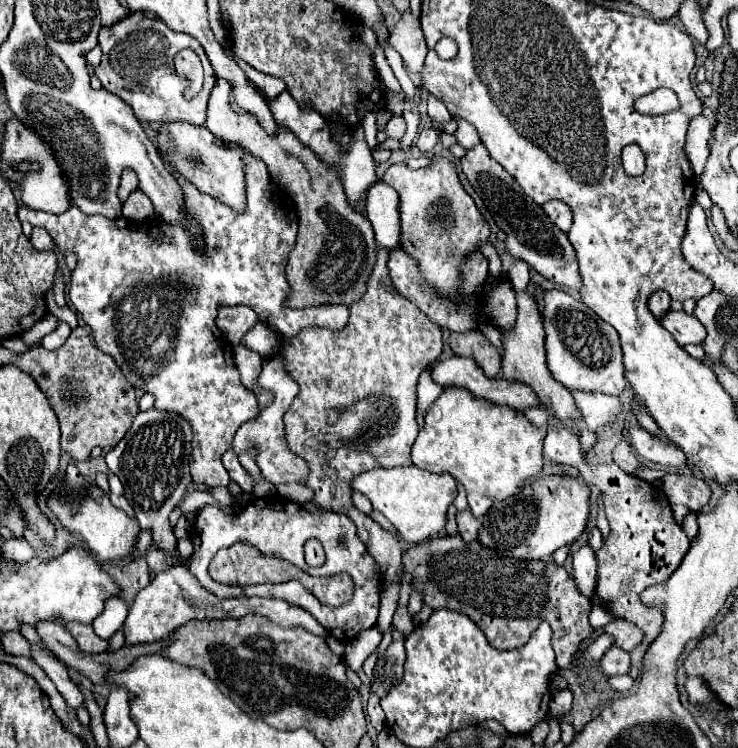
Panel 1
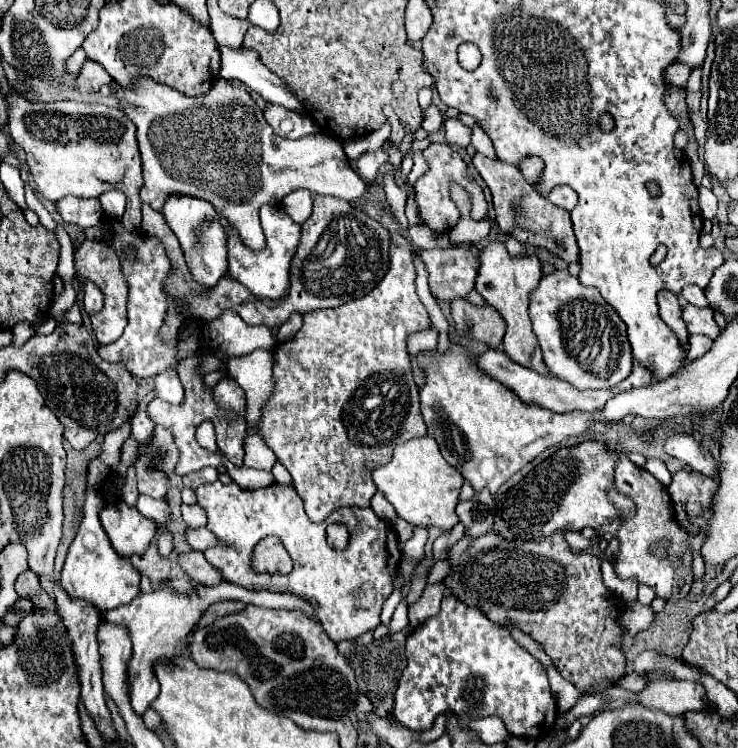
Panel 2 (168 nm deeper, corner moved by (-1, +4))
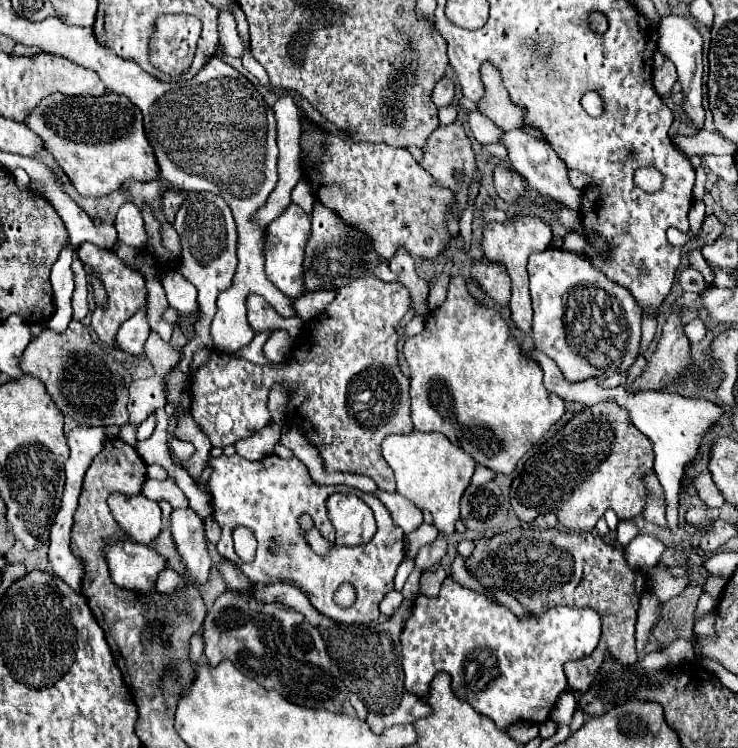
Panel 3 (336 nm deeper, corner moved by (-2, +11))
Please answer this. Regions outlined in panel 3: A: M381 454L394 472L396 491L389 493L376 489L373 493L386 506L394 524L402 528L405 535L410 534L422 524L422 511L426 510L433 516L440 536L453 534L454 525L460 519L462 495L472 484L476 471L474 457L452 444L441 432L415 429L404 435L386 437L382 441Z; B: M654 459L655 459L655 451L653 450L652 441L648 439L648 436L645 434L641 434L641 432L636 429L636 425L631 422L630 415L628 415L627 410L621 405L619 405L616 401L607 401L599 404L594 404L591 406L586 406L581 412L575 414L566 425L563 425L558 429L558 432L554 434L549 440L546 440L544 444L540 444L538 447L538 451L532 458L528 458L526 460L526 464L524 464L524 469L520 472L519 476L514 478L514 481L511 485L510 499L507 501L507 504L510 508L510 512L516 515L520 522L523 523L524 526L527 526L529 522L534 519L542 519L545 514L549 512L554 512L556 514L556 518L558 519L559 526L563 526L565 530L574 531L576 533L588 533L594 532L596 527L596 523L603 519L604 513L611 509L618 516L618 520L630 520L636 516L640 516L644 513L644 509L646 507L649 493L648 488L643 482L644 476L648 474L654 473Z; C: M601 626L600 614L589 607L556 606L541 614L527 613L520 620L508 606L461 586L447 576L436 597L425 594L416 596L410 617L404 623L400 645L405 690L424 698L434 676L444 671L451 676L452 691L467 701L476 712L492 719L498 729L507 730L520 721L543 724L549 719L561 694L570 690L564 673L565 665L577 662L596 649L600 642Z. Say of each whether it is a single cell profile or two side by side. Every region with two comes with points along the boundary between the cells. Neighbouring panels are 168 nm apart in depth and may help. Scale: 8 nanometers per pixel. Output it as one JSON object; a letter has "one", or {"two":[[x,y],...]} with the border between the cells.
{"A":{"two":[[395,491],[409,499],[421,511]]},"B":"one","C":"one"}

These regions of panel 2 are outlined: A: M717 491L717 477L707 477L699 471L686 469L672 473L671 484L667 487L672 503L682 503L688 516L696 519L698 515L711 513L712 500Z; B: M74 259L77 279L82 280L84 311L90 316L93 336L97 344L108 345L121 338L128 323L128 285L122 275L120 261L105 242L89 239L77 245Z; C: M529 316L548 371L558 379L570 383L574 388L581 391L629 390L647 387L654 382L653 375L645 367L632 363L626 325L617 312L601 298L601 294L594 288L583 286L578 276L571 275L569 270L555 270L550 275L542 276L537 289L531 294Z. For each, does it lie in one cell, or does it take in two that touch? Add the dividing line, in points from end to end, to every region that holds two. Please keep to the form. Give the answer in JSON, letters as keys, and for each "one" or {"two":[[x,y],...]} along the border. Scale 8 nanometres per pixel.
{"A":"one","B":{"two":[[81,279],[91,279],[103,296],[102,308],[90,316]]},"C":{"two":[[634,364],[628,376],[617,388]]}}

